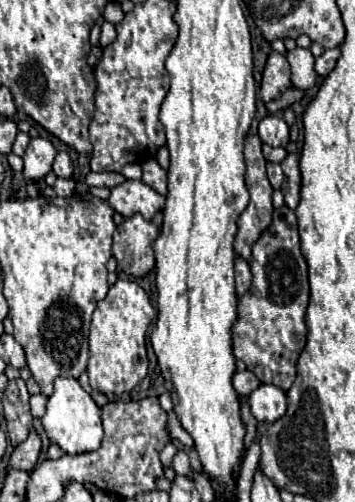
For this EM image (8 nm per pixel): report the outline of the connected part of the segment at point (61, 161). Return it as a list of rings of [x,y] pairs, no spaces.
[[[60,151],[58,155],[56,155],[56,161],[54,161],[54,173],[58,175],[58,177],[72,177],[72,171],[74,171],[74,167],[72,167],[72,159],[70,159],[70,155],[66,153],[66,151]]]

